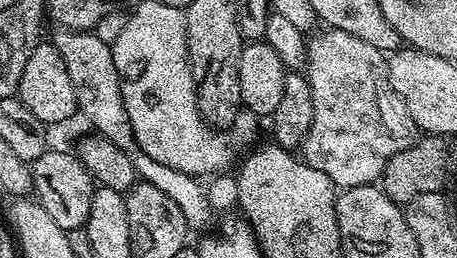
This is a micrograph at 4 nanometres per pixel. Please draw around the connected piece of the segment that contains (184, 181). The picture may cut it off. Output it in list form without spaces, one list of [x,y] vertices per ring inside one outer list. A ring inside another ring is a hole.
[[[61,27],[53,30],[52,43],[56,51],[60,51],[60,59],[64,59],[64,67],[68,67],[68,75],[72,78],[72,91],[76,91],[76,103],[78,113],[86,116],[89,128],[100,137],[107,137],[120,151],[132,159],[139,178],[147,181],[149,185],[156,187],[158,191],[164,191],[186,220],[187,230],[206,229],[214,221],[214,209],[210,206],[210,197],[201,184],[199,178],[190,173],[176,171],[176,167],[164,167],[164,163],[156,163],[152,155],[145,153],[136,143],[134,132],[130,130],[128,111],[124,107],[124,95],[122,94],[122,80],[116,71],[114,51],[112,46],[96,39],[92,31],[84,29],[64,29]]]

